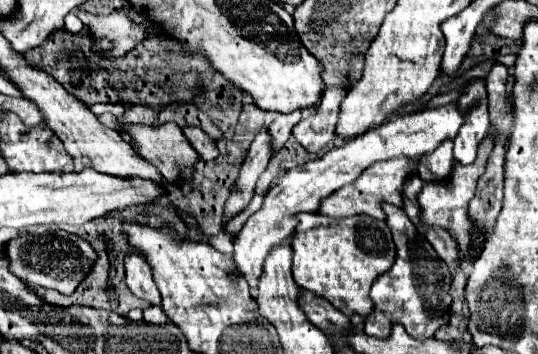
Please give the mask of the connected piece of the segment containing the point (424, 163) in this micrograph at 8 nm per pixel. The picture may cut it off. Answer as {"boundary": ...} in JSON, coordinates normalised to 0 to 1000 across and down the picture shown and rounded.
{"boundary":[[[823,401],[809,429],[779,446],[779,497],[786,514],[827,508],[842,475],[842,401]]]}

